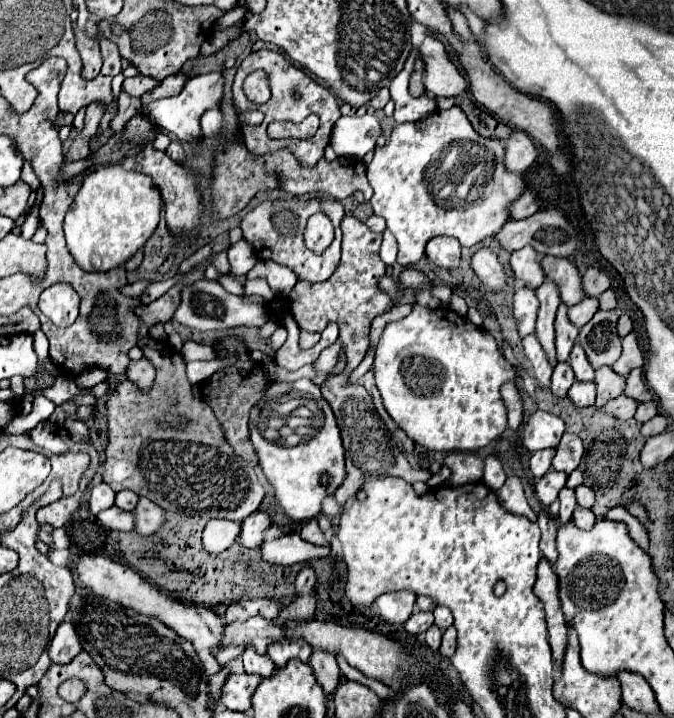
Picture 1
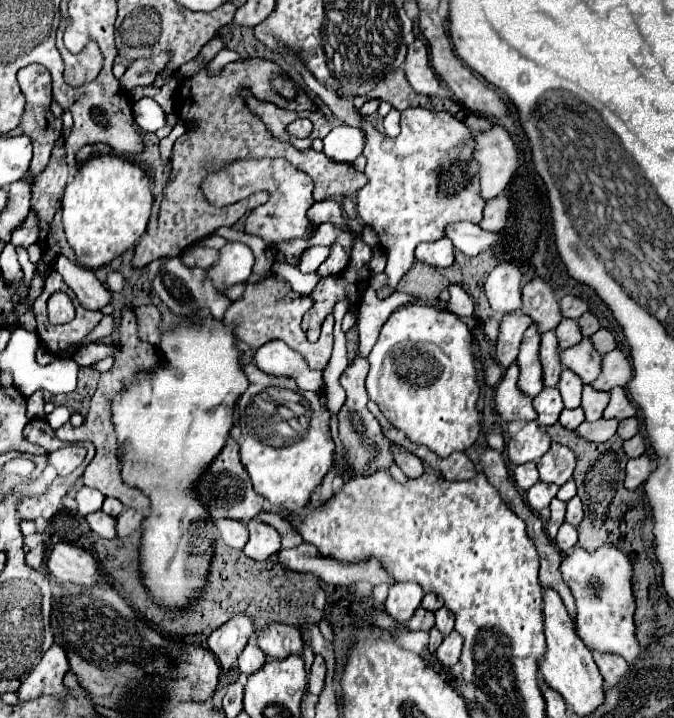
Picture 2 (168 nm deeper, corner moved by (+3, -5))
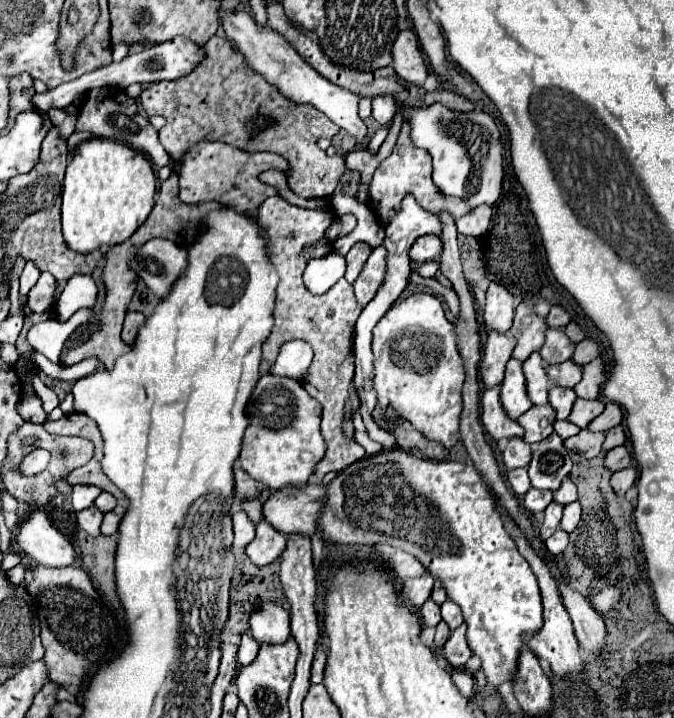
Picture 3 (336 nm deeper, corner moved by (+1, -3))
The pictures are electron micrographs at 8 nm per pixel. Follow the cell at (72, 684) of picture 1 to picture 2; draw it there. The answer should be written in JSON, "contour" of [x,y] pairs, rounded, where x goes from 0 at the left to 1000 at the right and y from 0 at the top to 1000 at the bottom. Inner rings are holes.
{"contour":[[[77,897],[77,903],[62,914],[56,928],[42,939],[36,953],[27,961],[30,978],[50,975],[62,967],[74,969],[92,969],[98,958],[92,958],[95,939],[101,936],[104,925],[98,919],[98,908],[86,903],[86,897]]]}

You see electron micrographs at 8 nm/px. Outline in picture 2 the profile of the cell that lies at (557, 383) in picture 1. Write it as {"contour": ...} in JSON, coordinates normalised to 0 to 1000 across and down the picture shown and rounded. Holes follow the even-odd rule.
{"contour":[[[807,540],[795,554],[792,554],[792,568],[798,574],[798,591],[801,593],[816,593],[828,585],[831,574],[837,571],[834,552],[828,540]]]}

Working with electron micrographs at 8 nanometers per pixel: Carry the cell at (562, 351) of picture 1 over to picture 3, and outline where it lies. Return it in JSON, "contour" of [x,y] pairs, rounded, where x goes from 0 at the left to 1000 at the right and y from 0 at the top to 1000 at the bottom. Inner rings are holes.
{"contour":[[[792,490],[777,507],[774,507],[777,524],[780,524],[780,535],[783,535],[783,554],[786,560],[792,560],[792,565],[804,565],[813,560],[813,521],[810,521],[810,510],[801,499],[798,490]]]}

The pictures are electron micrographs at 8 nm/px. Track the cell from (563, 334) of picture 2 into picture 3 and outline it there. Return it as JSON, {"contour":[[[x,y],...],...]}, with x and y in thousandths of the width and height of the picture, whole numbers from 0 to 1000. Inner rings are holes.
{"contour":[[[816,457],[810,462],[810,474],[807,482],[801,485],[801,496],[810,507],[831,507],[837,501],[843,501],[849,496],[852,487],[852,476],[846,476],[846,471],[834,462],[834,460],[822,460]]]}

